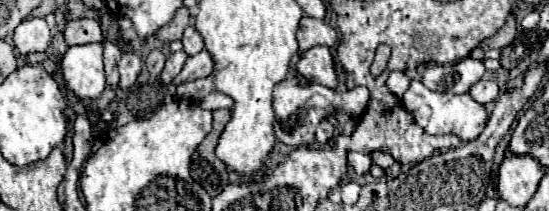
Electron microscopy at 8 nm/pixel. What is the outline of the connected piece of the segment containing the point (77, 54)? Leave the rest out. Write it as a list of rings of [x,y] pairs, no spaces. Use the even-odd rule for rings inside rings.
[[[88,43],[70,47],[62,57],[62,75],[80,99],[98,99],[106,89],[102,45]]]

